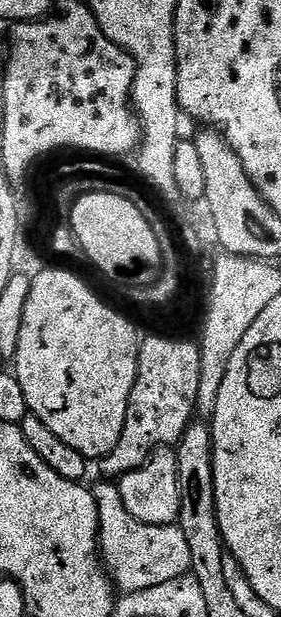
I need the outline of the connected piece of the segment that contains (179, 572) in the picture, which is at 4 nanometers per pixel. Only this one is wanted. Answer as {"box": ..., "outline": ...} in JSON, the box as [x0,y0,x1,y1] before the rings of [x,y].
{"box":[93,484,191,594],"outline":[[[103,484],[107,485],[94,486],[93,492],[99,512],[99,552],[112,582],[124,594],[129,594],[188,576],[191,559],[185,531],[181,531],[178,524],[150,525],[133,519],[121,503],[118,484]]]}

